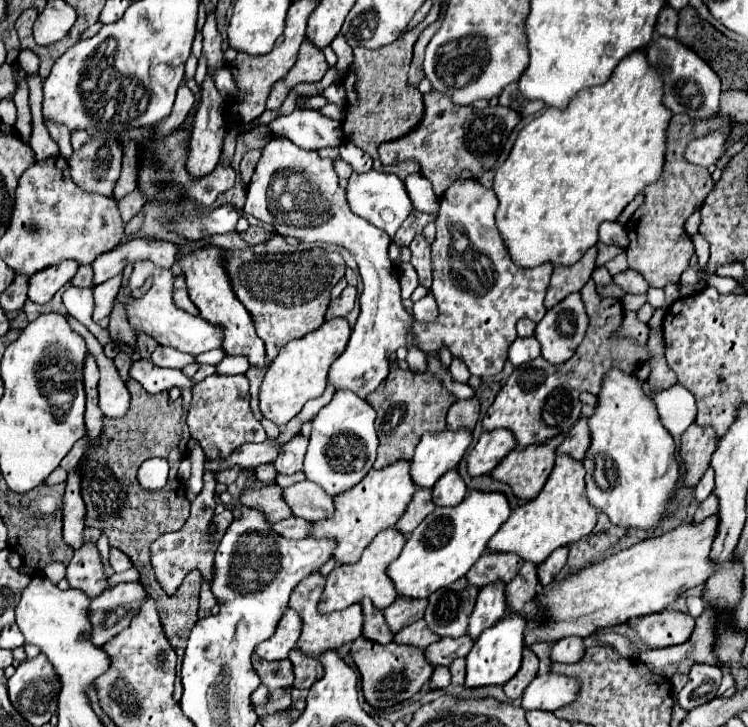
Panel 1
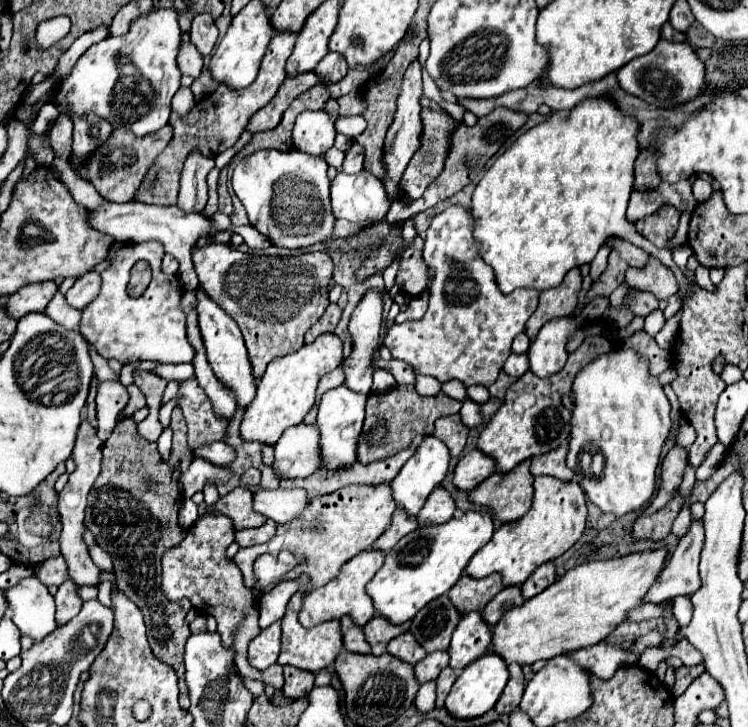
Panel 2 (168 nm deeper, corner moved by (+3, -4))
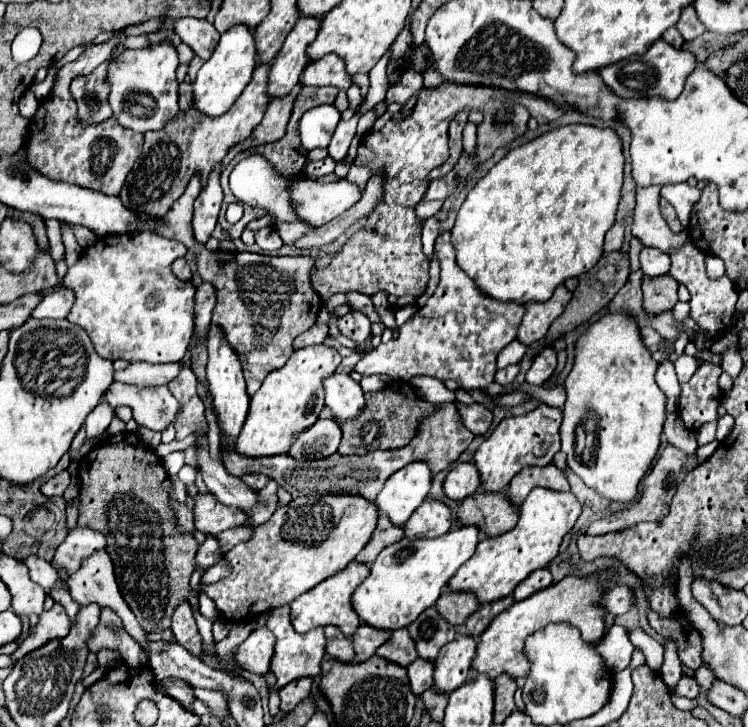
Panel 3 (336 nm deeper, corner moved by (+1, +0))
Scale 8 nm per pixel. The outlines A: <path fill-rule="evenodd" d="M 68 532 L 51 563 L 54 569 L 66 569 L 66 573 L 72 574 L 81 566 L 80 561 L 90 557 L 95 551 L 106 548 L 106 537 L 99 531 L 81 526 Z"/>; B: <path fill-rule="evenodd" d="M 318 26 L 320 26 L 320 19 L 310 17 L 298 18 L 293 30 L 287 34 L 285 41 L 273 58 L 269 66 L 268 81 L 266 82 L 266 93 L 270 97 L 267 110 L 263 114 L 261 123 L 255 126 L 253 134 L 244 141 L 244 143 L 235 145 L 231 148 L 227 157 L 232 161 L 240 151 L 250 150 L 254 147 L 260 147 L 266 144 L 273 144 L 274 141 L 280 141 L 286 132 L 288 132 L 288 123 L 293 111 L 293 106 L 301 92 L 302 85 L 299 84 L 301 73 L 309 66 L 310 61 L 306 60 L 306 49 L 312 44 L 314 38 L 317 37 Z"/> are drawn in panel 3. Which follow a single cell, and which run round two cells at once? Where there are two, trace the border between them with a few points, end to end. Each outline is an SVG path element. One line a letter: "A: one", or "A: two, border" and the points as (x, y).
A: one
B: two, border (298, 84), (282, 97), (270, 98)

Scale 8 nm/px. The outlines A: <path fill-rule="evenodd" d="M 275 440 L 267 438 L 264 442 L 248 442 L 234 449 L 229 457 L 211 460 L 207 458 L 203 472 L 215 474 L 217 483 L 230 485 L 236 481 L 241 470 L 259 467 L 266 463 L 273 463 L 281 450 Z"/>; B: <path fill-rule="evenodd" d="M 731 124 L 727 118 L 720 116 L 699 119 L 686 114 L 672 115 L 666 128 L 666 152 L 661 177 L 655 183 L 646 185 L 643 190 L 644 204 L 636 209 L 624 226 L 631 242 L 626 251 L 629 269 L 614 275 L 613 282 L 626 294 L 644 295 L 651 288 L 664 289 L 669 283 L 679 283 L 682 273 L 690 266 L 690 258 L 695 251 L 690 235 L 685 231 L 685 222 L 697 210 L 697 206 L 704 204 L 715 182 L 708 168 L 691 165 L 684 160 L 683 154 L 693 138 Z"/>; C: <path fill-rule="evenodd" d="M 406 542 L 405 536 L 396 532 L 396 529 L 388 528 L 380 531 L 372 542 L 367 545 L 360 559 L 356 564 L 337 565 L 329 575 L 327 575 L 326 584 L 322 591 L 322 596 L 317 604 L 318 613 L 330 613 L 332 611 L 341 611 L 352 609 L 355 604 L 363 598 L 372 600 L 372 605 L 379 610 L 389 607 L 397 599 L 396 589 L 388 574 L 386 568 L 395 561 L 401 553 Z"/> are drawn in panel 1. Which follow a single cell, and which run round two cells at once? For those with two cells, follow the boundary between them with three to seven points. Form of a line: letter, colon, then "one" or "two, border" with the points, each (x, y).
A: two, border (241, 469), (238, 466), (234, 466), (220, 469), (215, 474)
B: two, border (629, 269), (633, 268), (651, 287)
C: one

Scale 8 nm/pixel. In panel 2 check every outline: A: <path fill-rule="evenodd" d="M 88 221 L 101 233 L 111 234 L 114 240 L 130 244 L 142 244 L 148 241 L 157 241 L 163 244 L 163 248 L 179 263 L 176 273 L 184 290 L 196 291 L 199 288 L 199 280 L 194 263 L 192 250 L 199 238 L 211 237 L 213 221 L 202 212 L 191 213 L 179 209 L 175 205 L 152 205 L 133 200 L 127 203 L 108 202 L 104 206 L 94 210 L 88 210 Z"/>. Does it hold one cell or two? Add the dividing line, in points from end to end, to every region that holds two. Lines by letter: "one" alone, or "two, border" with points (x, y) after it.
A: one

